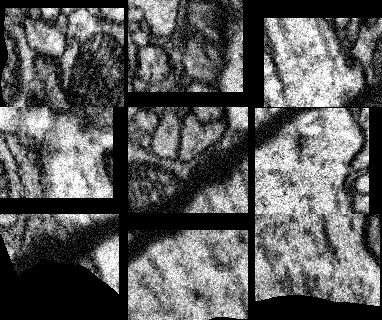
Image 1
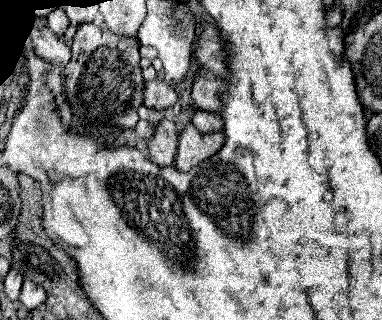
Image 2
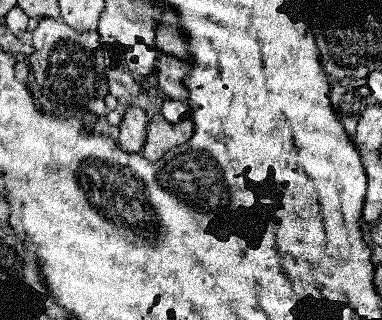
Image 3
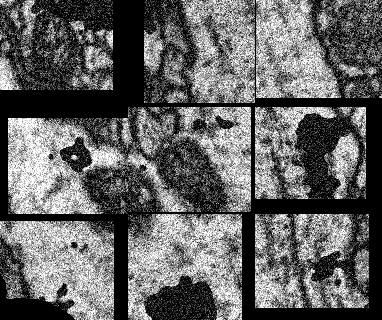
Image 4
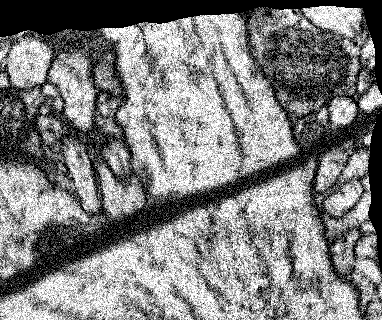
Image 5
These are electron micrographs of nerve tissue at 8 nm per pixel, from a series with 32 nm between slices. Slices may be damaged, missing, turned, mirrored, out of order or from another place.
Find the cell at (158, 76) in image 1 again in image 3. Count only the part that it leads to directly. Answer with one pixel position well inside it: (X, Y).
(123, 83)

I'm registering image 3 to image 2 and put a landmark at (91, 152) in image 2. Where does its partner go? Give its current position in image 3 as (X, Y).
(65, 140)

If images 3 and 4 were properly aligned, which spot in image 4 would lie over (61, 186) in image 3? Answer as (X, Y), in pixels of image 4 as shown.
(72, 199)

